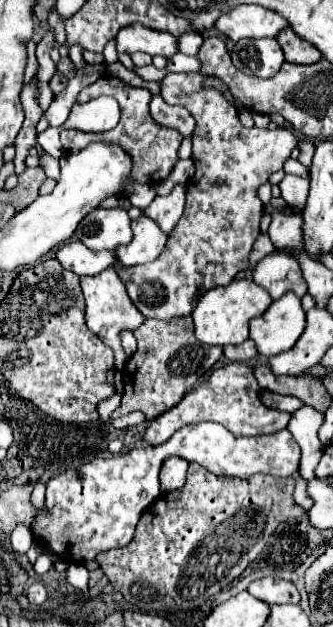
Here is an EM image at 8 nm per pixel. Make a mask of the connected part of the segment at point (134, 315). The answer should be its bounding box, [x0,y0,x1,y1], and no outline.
[82,268,146,371]

